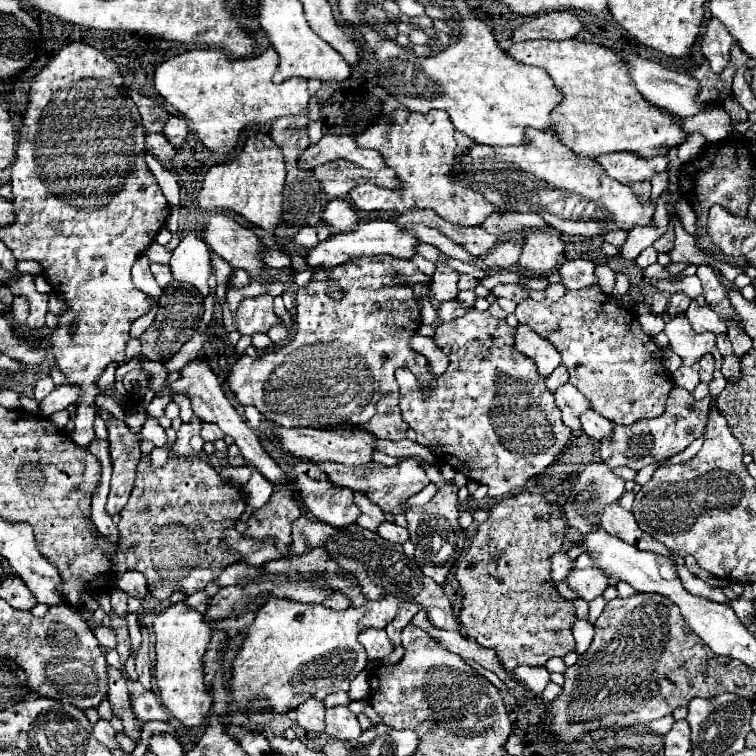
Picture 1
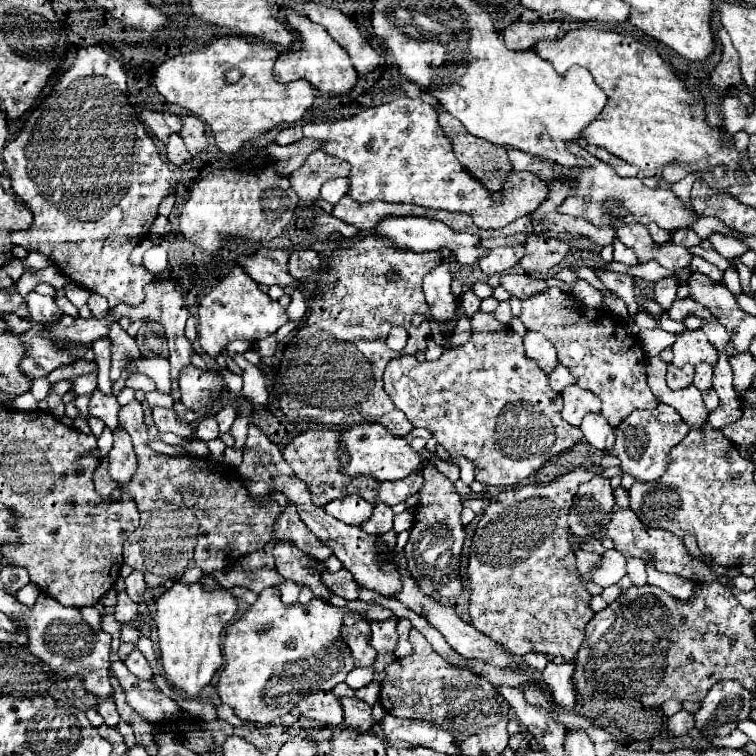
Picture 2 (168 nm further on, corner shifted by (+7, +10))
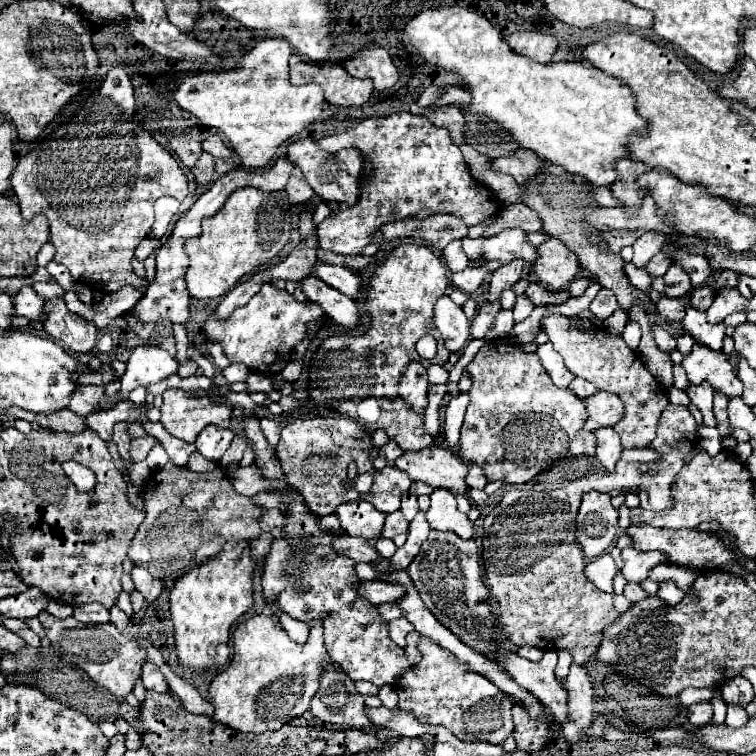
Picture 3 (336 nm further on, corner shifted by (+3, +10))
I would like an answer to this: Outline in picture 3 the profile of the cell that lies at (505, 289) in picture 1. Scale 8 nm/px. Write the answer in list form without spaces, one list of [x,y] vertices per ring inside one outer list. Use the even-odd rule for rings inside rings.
[[[529,283],[525,289],[525,297],[531,299],[535,305],[561,305],[569,299],[567,291],[549,291],[539,283]]]

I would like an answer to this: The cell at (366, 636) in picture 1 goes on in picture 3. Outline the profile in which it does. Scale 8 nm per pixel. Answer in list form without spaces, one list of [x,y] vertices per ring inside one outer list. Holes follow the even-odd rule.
[[[405,617],[389,621],[389,637],[393,643],[397,643],[399,647],[405,647],[405,635],[409,631],[413,631],[413,625],[409,625],[409,621],[405,621]]]

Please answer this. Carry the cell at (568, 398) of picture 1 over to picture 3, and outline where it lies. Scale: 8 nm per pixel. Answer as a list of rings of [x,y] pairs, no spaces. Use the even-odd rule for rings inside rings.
[[[597,391],[585,399],[587,419],[585,429],[599,429],[601,425],[615,425],[621,419],[621,399],[609,391]]]

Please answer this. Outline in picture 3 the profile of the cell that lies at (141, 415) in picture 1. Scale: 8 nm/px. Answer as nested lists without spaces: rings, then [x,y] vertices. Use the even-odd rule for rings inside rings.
[[[177,465],[163,467],[155,471],[143,485],[141,497],[145,501],[147,517],[131,541],[129,559],[135,565],[145,567],[149,573],[155,573],[155,577],[161,577],[165,581],[175,581],[177,577],[185,575],[185,571],[193,569],[193,565],[201,565],[205,559],[215,557],[217,553],[223,551],[223,545],[227,543],[253,541],[261,535],[259,523],[265,513],[265,507],[253,503],[253,497],[239,495],[231,485],[229,475],[219,465],[209,473],[193,473]]]

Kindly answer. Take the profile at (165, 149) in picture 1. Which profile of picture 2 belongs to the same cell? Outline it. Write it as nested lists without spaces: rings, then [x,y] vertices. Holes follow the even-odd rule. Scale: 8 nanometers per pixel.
[[[171,135],[169,141],[165,143],[163,151],[165,151],[167,159],[173,161],[175,165],[179,165],[179,167],[181,167],[183,163],[191,161],[191,153],[187,151],[187,147],[185,147],[185,143],[183,143],[183,139],[181,139],[179,135]]]

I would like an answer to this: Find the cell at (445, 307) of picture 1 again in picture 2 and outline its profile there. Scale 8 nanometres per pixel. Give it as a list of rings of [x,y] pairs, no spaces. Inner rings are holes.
[[[469,289],[469,291],[463,295],[463,299],[459,301],[461,313],[463,313],[463,315],[469,315],[469,317],[473,317],[473,313],[479,311],[479,305],[481,305],[481,299],[479,299],[471,289]]]

